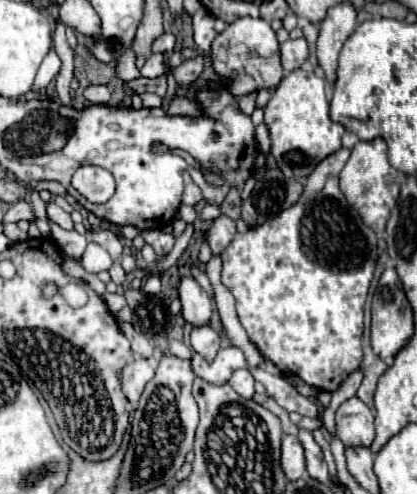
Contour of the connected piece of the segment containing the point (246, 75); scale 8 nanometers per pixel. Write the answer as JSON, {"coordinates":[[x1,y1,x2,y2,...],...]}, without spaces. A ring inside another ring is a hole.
{"coordinates":[[240,17,226,27,220,35,216,35,212,43,212,59,214,71,224,79,226,89,236,97,244,97,262,89,276,89,284,77,278,53,278,39,272,31,270,23,252,17]]}

